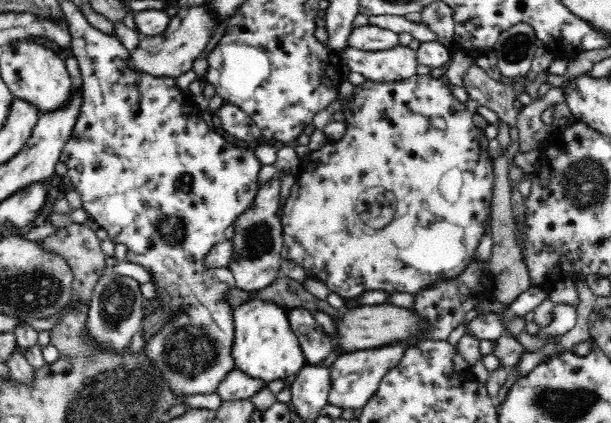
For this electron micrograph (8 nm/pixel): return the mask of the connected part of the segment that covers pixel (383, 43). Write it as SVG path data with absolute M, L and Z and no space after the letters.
M367 24L354 27L347 39L346 47L361 51L383 51L397 44L399 44L399 35Z

